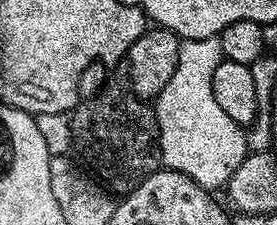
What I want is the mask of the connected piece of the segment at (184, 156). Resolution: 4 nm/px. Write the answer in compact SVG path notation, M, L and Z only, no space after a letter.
M217 38L202 40L182 40L179 66L175 70L171 82L167 82L155 101L157 125L161 128L161 163L170 172L187 174L199 186L210 190L224 189L229 183L231 174L239 170L247 155L245 148L246 129L237 124L219 106L213 97L213 75L222 62L221 41Z

